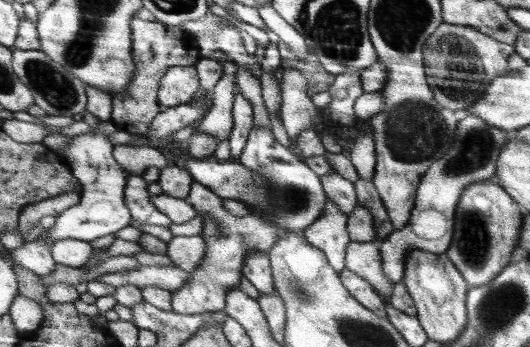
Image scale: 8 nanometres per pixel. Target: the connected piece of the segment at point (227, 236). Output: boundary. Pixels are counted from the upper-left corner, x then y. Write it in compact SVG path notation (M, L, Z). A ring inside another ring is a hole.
M193 182L190 187L188 196L184 199L187 203L190 203L198 214L203 218L204 226L202 231L203 242L205 242L205 254L203 261L190 272L187 278L188 282L182 285L179 289L172 292L172 311L180 313L181 315L195 315L203 312L221 312L227 301L227 295L233 288L237 288L243 276L243 265L245 259L247 259L249 253L269 253L279 243L280 237L284 234L283 228L267 222L259 217L252 216L251 214L245 215L245 217L237 217L229 210L225 209L224 200L206 185Z

